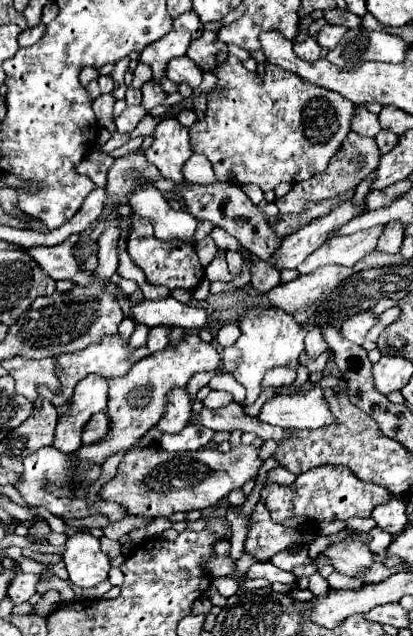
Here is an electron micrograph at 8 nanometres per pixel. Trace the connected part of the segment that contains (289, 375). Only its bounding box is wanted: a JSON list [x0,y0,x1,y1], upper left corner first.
[261,367,297,391]

